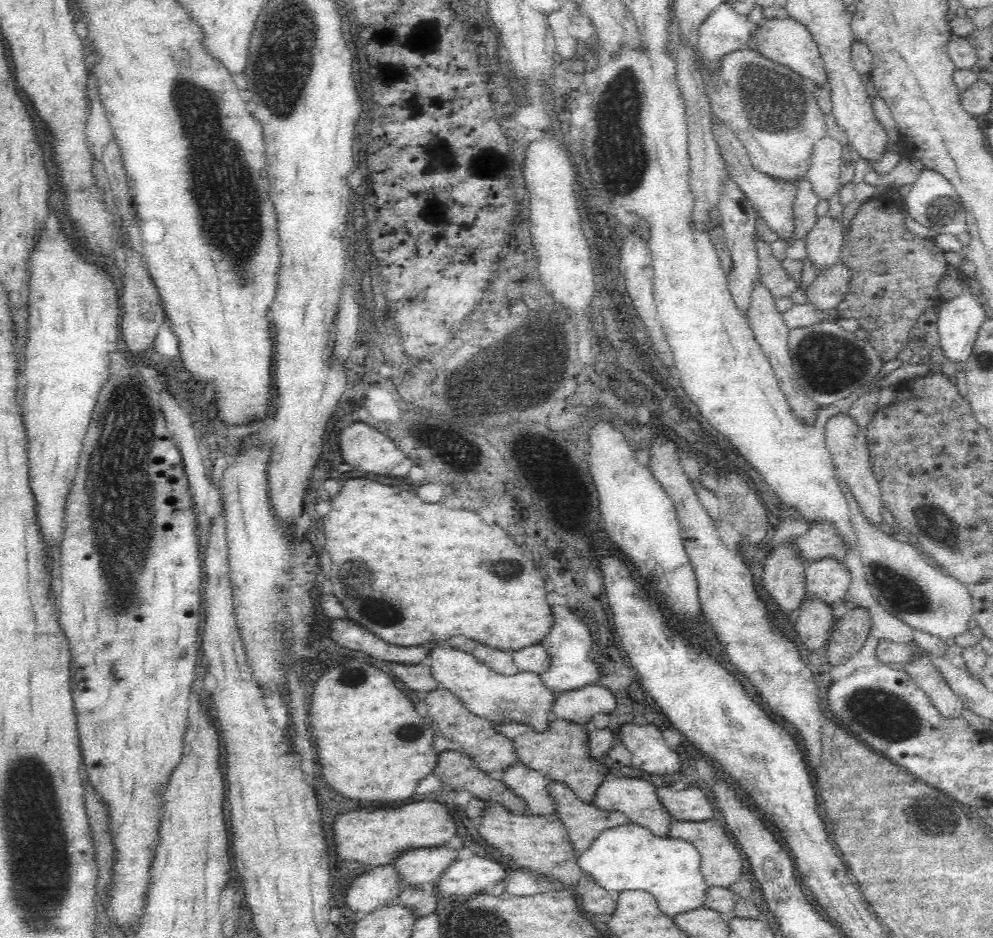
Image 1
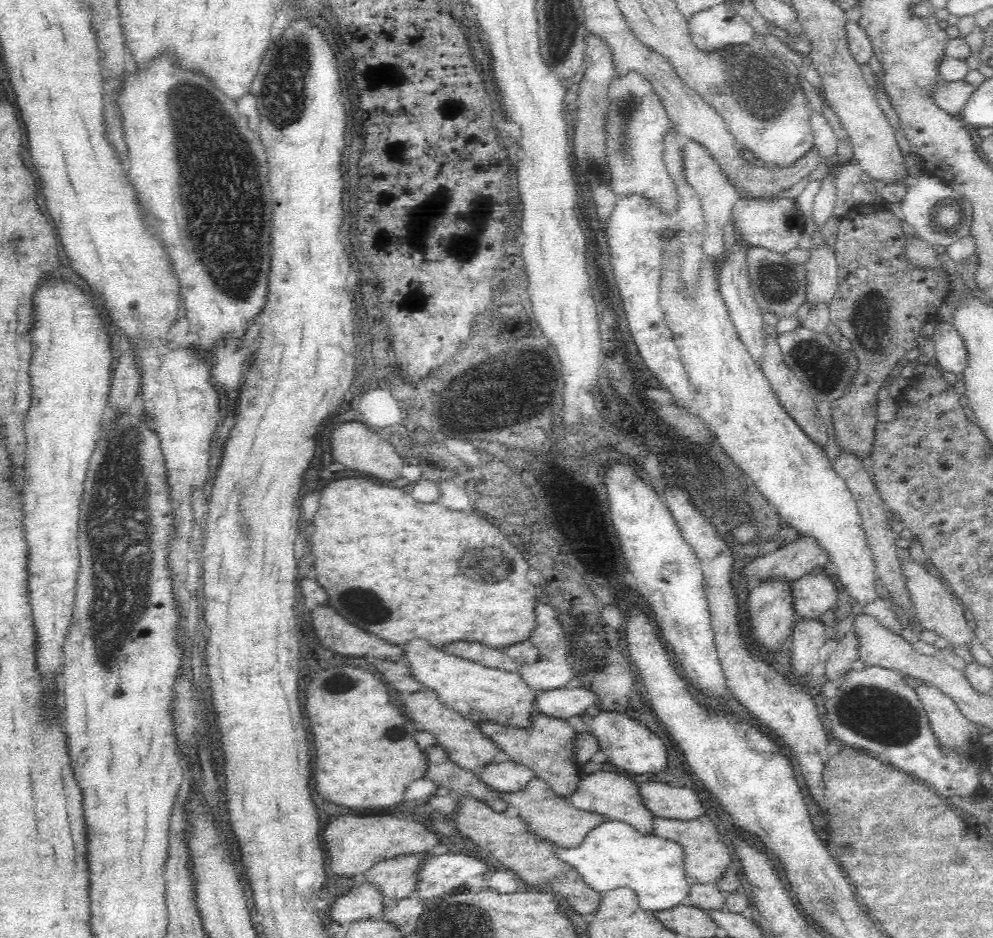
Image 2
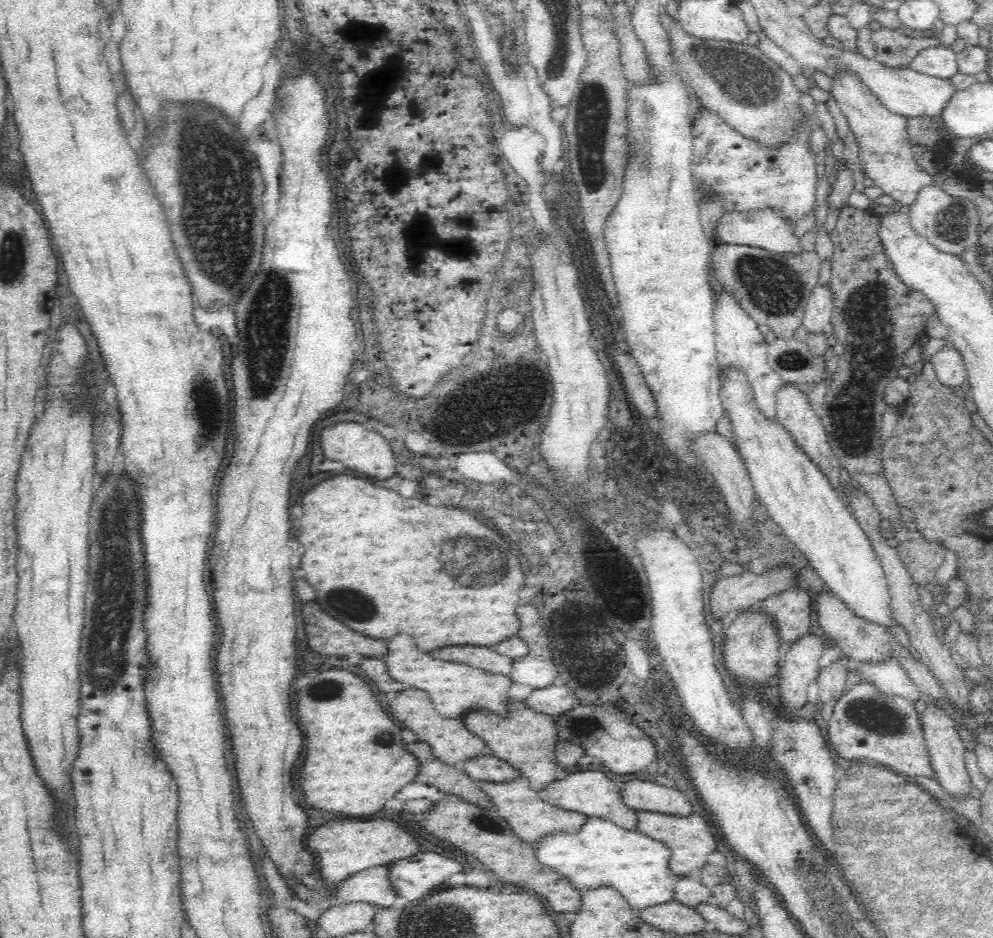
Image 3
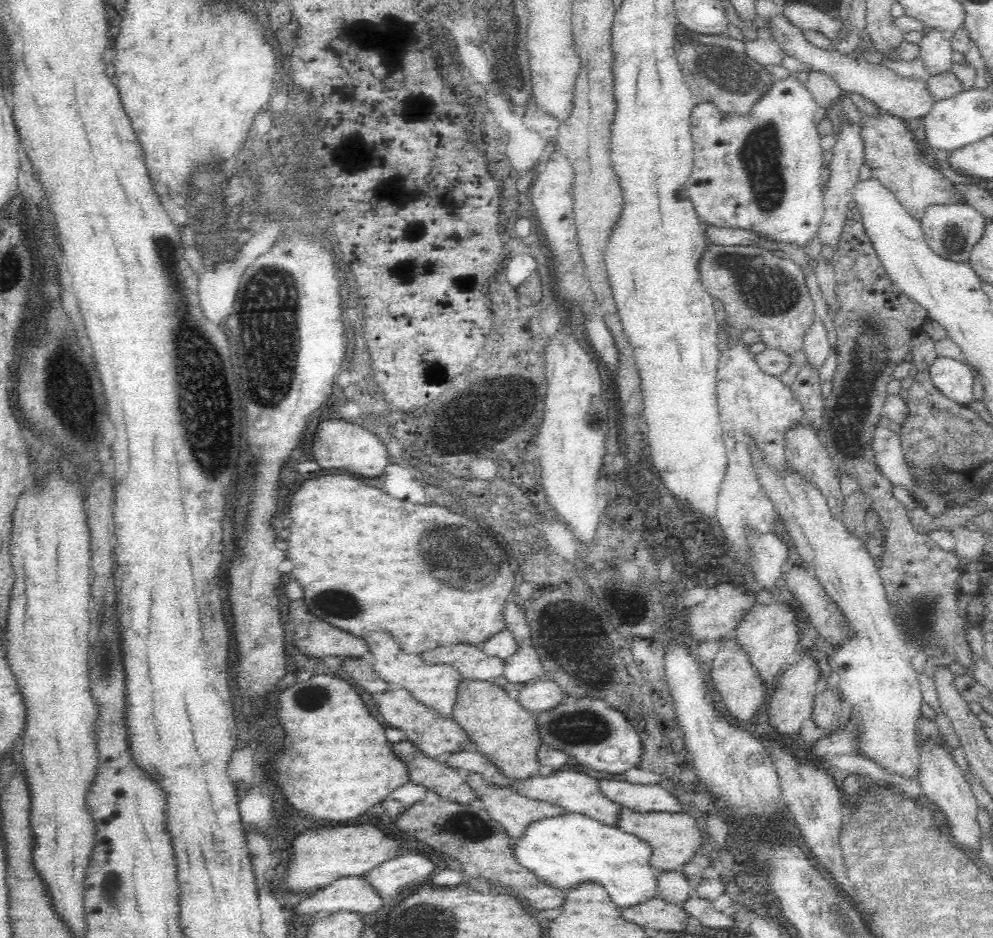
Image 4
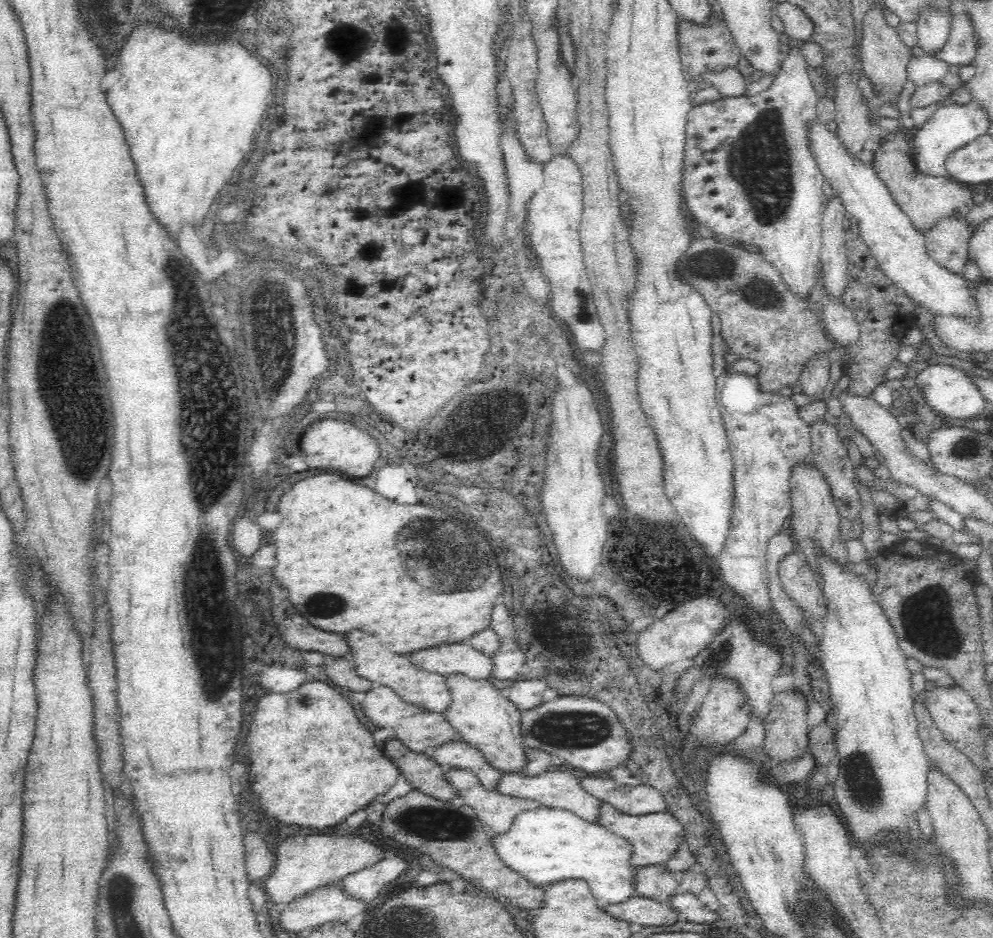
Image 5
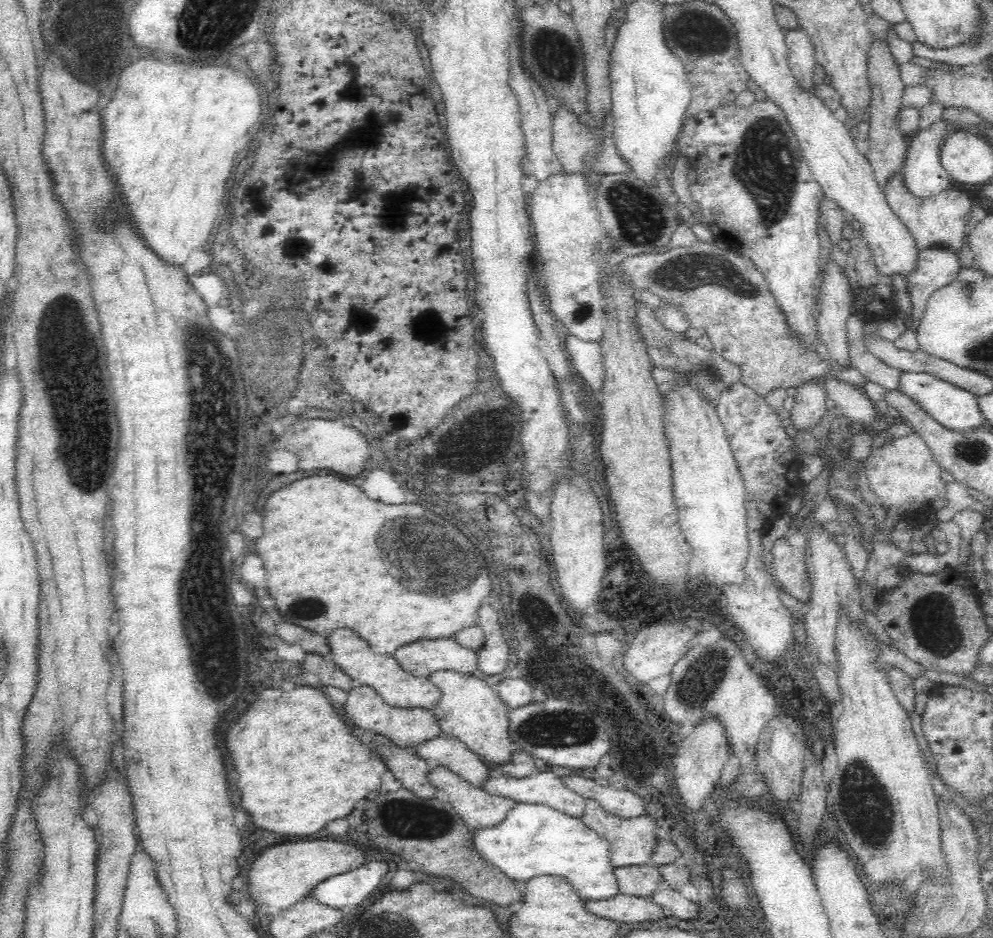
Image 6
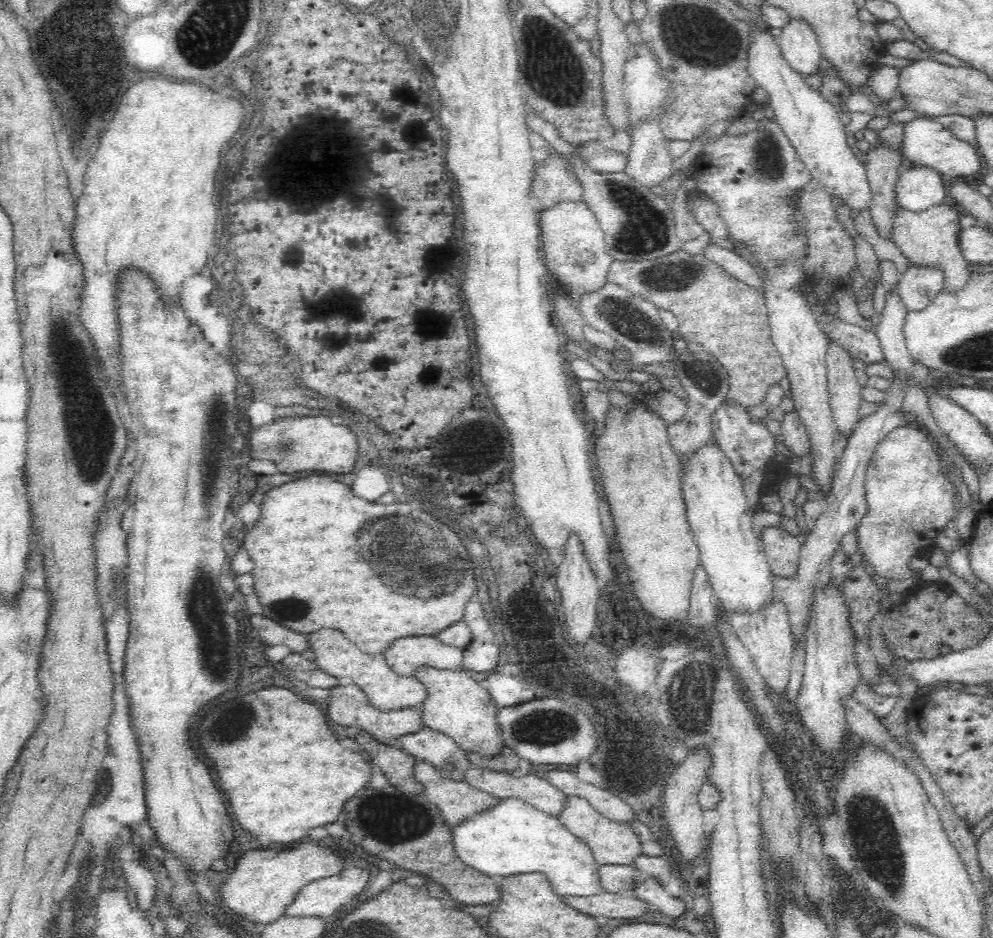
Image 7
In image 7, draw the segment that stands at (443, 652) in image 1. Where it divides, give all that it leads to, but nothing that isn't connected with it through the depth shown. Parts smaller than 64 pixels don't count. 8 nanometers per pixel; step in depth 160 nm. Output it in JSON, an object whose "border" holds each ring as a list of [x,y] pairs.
{"border":[[[324,628],[320,632],[308,633],[307,637],[310,645],[308,655],[316,661],[318,667],[327,674],[335,675],[345,682],[349,681],[357,684],[370,697],[370,703],[374,707],[383,711],[417,708],[428,698],[428,689],[422,681],[416,677],[401,676],[393,672],[384,655],[371,655],[362,651],[354,641],[350,641],[346,637],[346,633],[342,630]]]}

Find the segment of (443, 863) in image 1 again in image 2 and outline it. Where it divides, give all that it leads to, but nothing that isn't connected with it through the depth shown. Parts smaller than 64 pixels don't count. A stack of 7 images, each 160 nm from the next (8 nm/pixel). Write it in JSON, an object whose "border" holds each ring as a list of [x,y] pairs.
{"border":[[[430,851],[398,855],[374,864],[364,877],[366,881],[378,883],[384,896],[390,899],[415,896],[420,872],[432,856]]]}

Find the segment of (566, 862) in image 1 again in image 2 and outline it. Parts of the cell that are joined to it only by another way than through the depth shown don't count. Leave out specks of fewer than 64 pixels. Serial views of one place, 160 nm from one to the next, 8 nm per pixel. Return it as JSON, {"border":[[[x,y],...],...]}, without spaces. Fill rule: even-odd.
{"border":[[[458,797],[456,828],[463,836],[472,840],[476,846],[482,846],[496,858],[502,865],[512,868],[520,874],[522,880],[534,886],[544,886],[546,892],[552,892],[562,898],[568,908],[574,908],[580,914],[592,917],[602,904],[603,893],[598,892],[584,882],[578,871],[571,864],[556,855],[556,844],[550,839],[542,839],[521,816],[506,816],[495,811],[486,803],[472,797]],[[572,904],[572,906],[568,906]]]}

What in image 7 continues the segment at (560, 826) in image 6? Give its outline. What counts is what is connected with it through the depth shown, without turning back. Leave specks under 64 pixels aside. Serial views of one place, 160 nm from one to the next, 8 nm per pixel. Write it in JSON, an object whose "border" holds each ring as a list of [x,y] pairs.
{"border":[[[518,798],[500,799],[490,812],[452,828],[452,835],[456,855],[486,875],[544,872],[554,884],[554,891],[564,896],[594,896],[605,891],[592,847],[566,828],[561,818]]]}

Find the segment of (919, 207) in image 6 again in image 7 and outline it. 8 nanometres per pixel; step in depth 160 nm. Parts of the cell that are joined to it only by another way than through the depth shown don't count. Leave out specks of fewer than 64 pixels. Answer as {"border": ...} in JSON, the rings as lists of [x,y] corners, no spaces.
{"border":[[[947,200],[941,204],[934,205],[921,211],[912,211],[902,207],[902,204],[896,202],[893,218],[893,232],[890,238],[900,247],[900,250],[910,264],[936,263],[942,265],[944,269],[944,287],[948,291],[953,291],[966,284],[969,262],[964,258],[960,248],[960,208],[956,203]]]}

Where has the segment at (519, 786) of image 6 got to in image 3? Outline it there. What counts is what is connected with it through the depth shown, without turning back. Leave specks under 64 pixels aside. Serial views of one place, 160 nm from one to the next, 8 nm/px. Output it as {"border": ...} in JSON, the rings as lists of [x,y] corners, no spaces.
{"border":[[[586,770],[570,773],[564,779],[556,780],[548,786],[544,786],[538,791],[538,795],[542,800],[548,801],[550,804],[558,805],[564,810],[571,810],[587,814],[590,817],[602,818],[610,820],[614,824],[620,825],[630,830],[636,831],[638,828],[639,817],[636,810],[630,808],[623,799],[622,785],[610,780],[606,773],[598,770]]]}

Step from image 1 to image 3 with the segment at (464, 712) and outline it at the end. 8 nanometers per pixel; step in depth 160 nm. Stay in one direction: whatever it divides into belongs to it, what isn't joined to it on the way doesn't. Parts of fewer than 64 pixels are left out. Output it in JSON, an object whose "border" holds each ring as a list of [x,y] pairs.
{"border":[[[409,687],[393,694],[390,700],[387,700],[386,706],[390,708],[390,712],[396,716],[400,723],[412,729],[420,737],[420,741],[432,745],[434,756],[446,764],[460,767],[464,762],[474,760],[474,758],[489,752],[482,737],[470,732],[463,719],[451,719],[438,714],[426,691]]]}

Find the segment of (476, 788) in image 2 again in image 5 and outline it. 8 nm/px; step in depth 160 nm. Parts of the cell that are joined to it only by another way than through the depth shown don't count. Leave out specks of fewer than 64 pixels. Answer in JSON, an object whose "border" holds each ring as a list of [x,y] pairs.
{"border":[[[386,740],[381,746],[384,754],[394,761],[410,785],[424,794],[444,802],[459,796],[452,783],[446,779],[446,769],[424,753],[410,750],[401,740]]]}

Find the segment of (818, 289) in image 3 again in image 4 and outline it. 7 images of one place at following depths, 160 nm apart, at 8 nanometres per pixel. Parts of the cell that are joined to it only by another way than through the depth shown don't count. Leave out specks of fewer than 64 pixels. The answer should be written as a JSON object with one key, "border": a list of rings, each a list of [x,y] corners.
{"border":[[[813,316],[811,323],[807,326],[803,336],[802,350],[806,354],[806,358],[810,363],[814,363],[818,369],[826,361],[831,352],[831,347],[826,335],[826,326],[822,322],[822,318]]]}

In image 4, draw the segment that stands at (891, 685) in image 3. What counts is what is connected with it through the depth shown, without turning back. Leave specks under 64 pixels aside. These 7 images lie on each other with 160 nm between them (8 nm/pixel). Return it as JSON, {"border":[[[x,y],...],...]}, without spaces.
{"border":[[[748,433],[745,436],[745,441],[750,451],[751,461],[756,470],[756,476],[758,484],[761,486],[761,489],[767,494],[767,499],[771,502],[771,506],[775,508],[779,518],[779,531],[782,536],[788,540],[790,543],[794,545],[796,548],[795,551],[795,559],[796,562],[800,563],[808,570],[810,570],[813,576],[819,580],[822,584],[822,587],[826,590],[826,593],[836,602],[836,605],[842,610],[844,613],[844,618],[848,619],[850,623],[852,623],[852,627],[856,629],[856,638],[854,640],[850,640],[850,642],[846,642],[844,646],[840,646],[840,648],[835,648],[835,652],[831,654],[832,656],[825,659],[825,663],[828,668],[828,672],[836,672],[840,676],[839,681],[839,689],[842,694],[842,698],[846,700],[846,702],[851,705],[851,716],[854,719],[854,723],[858,723],[860,725],[860,729],[862,729],[862,736],[860,736],[860,743],[862,743],[862,756],[872,760],[872,762],[876,763],[880,768],[887,774],[888,780],[899,781],[904,778],[914,778],[916,774],[918,774],[919,768],[919,746],[915,739],[915,724],[918,716],[920,716],[920,706],[923,703],[924,698],[922,698],[922,690],[920,689],[920,685],[918,684],[918,676],[914,671],[914,668],[911,664],[911,658],[913,655],[913,649],[910,647],[908,642],[904,639],[899,630],[899,627],[895,623],[894,617],[894,609],[891,605],[891,602],[887,598],[887,593],[885,592],[885,582],[883,582],[881,574],[879,573],[880,566],[878,565],[878,559],[870,556],[868,552],[868,548],[864,546],[863,539],[859,538],[856,534],[853,534],[843,520],[841,516],[837,516],[836,513],[832,513],[830,511],[830,507],[828,507],[828,501],[826,501],[826,497],[822,495],[822,491],[818,489],[818,485],[816,482],[812,481],[808,475],[804,475],[802,471],[796,471],[796,469],[792,469],[792,467],[788,467],[787,460],[786,466],[783,469],[778,469],[776,465],[772,465],[772,463],[768,463],[766,461],[766,457],[764,457],[764,451],[762,451],[762,447],[756,443],[756,439],[754,439],[754,435],[750,435]]]}

